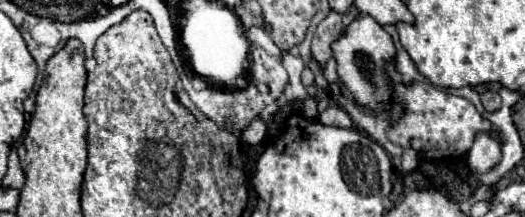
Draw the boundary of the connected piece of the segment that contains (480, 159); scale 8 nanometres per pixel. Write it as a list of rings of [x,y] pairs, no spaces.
[[[481,133],[474,138],[473,147],[471,147],[467,159],[469,159],[469,167],[473,171],[479,171],[479,173],[489,171],[491,167],[495,167],[501,161],[501,145],[487,133]]]

